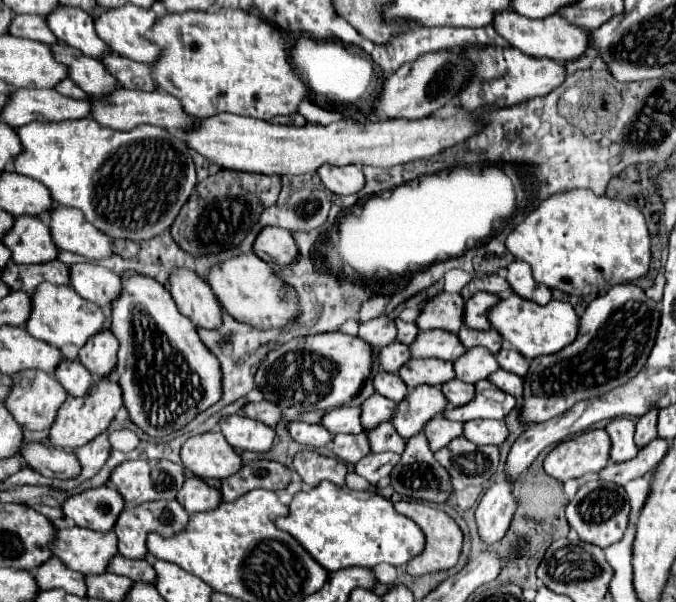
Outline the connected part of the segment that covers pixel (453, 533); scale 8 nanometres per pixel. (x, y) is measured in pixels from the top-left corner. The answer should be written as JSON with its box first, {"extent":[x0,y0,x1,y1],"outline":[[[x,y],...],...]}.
{"extent":[394,501,462,577],"outline":[[[400,501],[394,505],[398,513],[410,517],[414,523],[418,523],[418,527],[424,531],[426,535],[426,549],[406,565],[406,571],[414,577],[420,575],[428,575],[428,573],[436,573],[436,571],[448,571],[458,563],[458,557],[462,553],[462,531],[460,527],[454,523],[454,519],[450,515],[446,515],[440,509],[428,507],[424,503],[408,503],[408,501]]]}

